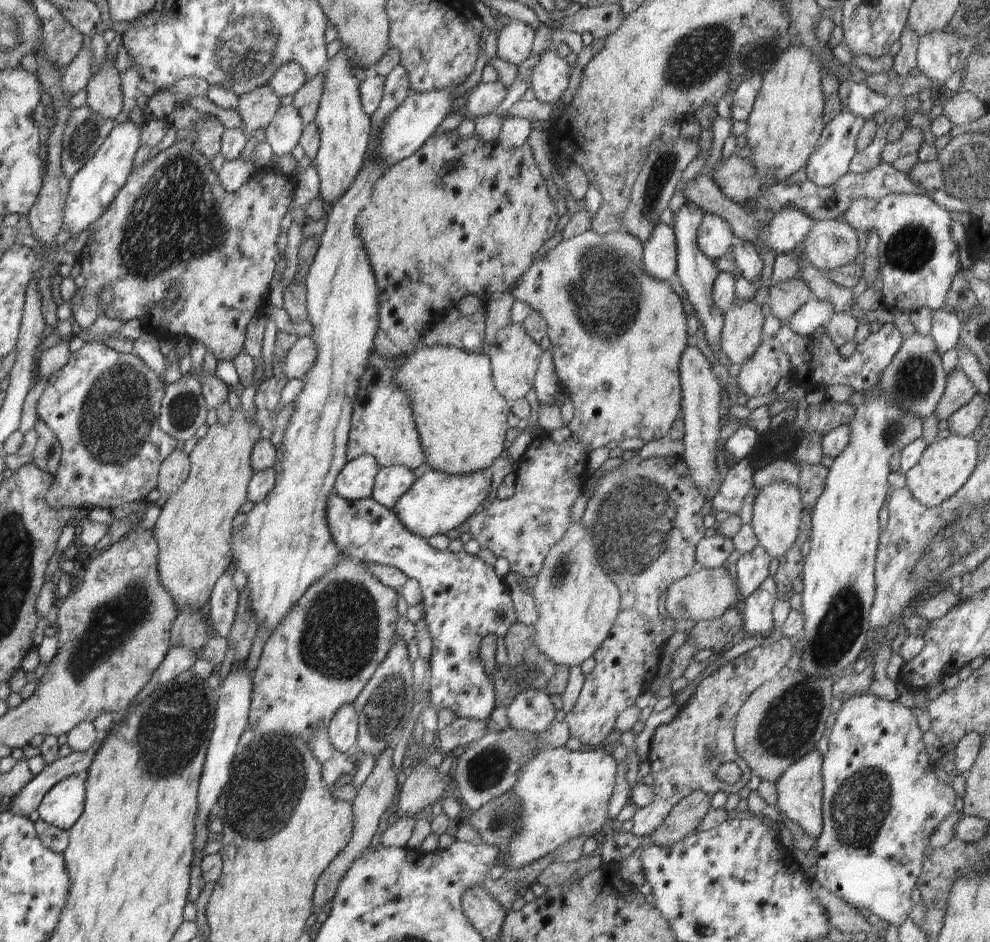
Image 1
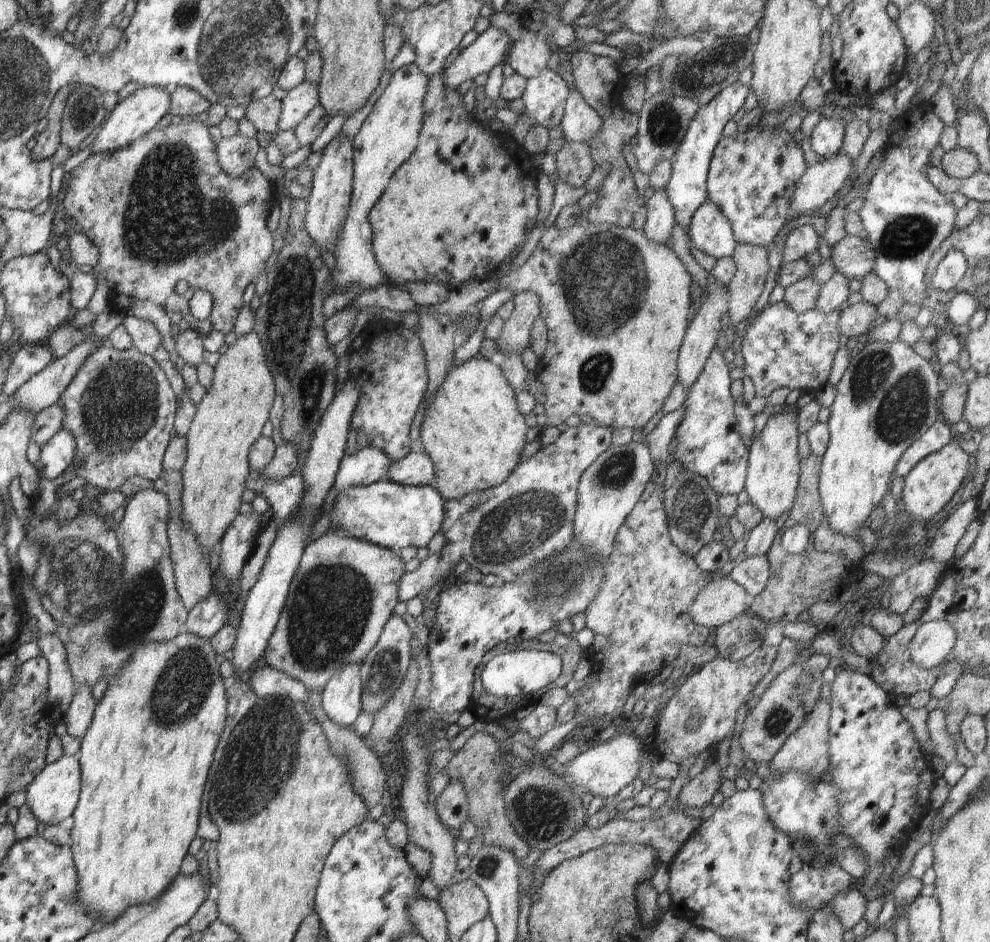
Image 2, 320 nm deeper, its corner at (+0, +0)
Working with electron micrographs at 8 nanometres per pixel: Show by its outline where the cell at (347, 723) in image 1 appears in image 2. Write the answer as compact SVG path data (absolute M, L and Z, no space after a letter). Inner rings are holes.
M360 663L342 665L342 668L339 668L339 671L330 677L330 680L321 690L322 708L324 709L326 716L338 726L353 729L354 721L362 710L362 681L360 669Z

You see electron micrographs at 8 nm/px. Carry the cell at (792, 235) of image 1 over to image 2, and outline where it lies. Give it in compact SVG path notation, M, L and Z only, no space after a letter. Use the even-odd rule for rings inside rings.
M838 152L807 168L791 198L792 216L797 218L798 214L816 212L830 201L848 180L854 163L850 157Z

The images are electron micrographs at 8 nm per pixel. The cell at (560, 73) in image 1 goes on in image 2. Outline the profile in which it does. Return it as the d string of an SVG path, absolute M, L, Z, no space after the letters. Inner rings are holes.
M551 68L525 82L522 104L525 113L534 118L535 124L551 129L561 124L565 102L569 95L566 78Z

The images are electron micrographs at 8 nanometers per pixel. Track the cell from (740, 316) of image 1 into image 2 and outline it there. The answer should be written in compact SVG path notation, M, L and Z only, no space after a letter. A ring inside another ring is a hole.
M736 243L733 254L737 271L727 284L730 293L729 314L736 326L748 318L760 294L764 290L766 274L770 270L767 247L748 243Z

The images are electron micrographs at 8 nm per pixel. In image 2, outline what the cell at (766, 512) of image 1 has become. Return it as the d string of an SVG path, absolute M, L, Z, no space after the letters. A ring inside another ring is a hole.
M785 406L783 412L773 414L766 422L762 432L749 448L749 459L747 462L747 475L745 478L745 489L749 496L749 501L759 508L765 517L777 520L777 518L788 512L793 507L795 496L799 485L799 472L801 460L798 456L798 425L797 414L794 412L793 406Z

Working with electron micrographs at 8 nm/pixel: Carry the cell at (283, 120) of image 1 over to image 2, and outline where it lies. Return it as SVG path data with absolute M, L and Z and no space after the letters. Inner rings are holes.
M305 80L291 91L287 91L281 103L279 130L294 130L308 116L308 113L319 104L317 86Z

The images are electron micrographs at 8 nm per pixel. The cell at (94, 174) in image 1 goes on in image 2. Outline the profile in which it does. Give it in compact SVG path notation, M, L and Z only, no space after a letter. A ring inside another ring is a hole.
M144 85L120 101L92 143L92 153L113 153L150 132L169 113L171 94L158 85Z

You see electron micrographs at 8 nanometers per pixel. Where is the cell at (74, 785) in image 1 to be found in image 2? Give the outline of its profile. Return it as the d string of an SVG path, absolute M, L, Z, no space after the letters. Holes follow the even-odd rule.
M63 754L56 761L47 764L27 788L27 806L38 822L50 826L60 824L72 816L76 808L81 789L81 766L76 756Z

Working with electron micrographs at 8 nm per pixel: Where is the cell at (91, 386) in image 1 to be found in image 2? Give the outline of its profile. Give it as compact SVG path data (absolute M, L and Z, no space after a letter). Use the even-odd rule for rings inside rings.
M108 343L101 344L79 368L58 403L65 414L62 427L74 435L77 444L72 462L76 476L110 492L118 491L130 476L155 481L163 473L163 456L170 431L175 428L177 396L153 355L141 353L136 347L119 351Z

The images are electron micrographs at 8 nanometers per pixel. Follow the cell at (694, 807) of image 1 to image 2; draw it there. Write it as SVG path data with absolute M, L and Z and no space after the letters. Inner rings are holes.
M715 761L693 779L689 779L677 797L680 804L686 808L700 808L710 804L721 786L720 779L723 777L720 771L718 762Z

